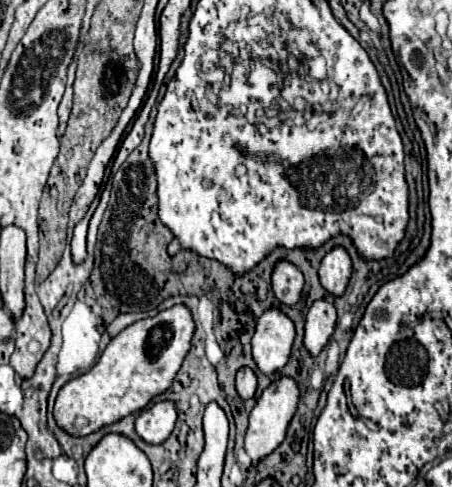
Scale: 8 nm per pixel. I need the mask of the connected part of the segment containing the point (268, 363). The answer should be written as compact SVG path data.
M269 308L259 316L253 334L253 358L263 374L281 370L291 354L295 340L293 320L279 308Z

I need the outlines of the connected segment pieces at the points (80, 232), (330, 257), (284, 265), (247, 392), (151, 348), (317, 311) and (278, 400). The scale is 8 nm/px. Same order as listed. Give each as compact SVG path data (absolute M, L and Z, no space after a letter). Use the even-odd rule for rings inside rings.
M95 198L95 202L91 202L87 214L77 222L77 226L75 226L75 230L73 230L71 252L73 252L73 258L75 258L77 262L81 262L81 260L85 258L85 248L87 248L87 226L89 226L89 220L91 220L91 216L93 216L97 204L99 204L99 198Z
M335 246L321 260L321 268L319 268L321 284L327 292L341 296L345 292L349 276L351 276L351 258L343 246Z
M277 260L273 266L273 276L271 276L273 292L283 304L295 304L299 300L301 288L303 288L303 274L301 270L287 262L287 260Z
M243 366L237 372L237 392L243 400L247 400L247 398L255 396L255 390L257 390L257 376L255 376L253 368Z
M183 304L171 306L153 318L145 318L127 326L109 342L99 362L89 372L69 380L59 390L55 400L57 424L69 434L75 434L75 420L85 418L87 426L79 430L79 436L85 436L105 424L113 424L127 414L145 408L153 396L171 386L183 358L191 348L193 332L195 322L191 318L191 310Z
M319 298L309 308L303 342L313 356L317 356L331 340L331 334L335 330L335 320L337 320L337 310L329 298Z
M281 376L277 380L273 380L263 394L257 398L255 408L251 410L249 416L249 428L245 434L245 452L249 454L249 458L253 460L253 464L257 464L257 460L265 458L267 454L271 454L285 438L285 430L293 418L293 414L297 412L297 404L299 404L299 386L295 382L295 378L291 376Z

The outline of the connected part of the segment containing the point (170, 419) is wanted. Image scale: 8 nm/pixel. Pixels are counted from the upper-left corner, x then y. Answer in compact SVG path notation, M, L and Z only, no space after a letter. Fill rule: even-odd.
M161 400L155 402L153 408L147 408L139 414L139 418L135 420L135 430L145 442L161 444L173 432L175 420L177 420L175 402Z

